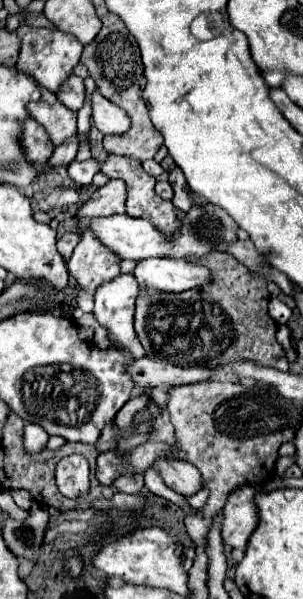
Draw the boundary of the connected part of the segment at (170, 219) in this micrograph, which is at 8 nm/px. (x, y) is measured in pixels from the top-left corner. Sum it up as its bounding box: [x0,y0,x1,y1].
[100,155,180,233]

